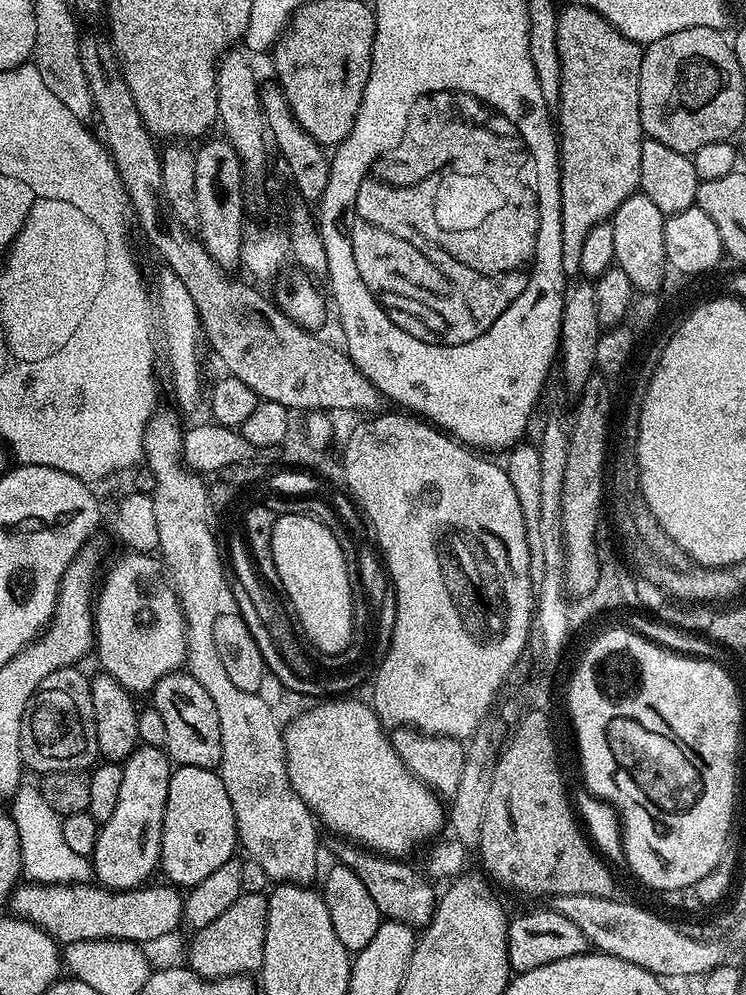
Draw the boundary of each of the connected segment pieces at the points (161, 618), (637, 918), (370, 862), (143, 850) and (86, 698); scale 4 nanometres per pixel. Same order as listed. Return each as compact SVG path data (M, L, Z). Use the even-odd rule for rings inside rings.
M129 551L112 569L105 571L102 583L94 597L96 639L94 656L100 659L105 673L114 677L126 691L133 694L151 693L153 686L163 676L179 672L185 667L188 647L184 633L184 615L176 600L176 592L162 571L162 564L155 555Z
M570 894L554 896L550 900L551 911L570 918L578 930L588 939L595 951L603 952L619 960L642 966L655 976L697 976L703 977L720 964L725 963L723 943L720 940L695 940L682 934L675 923L663 920L636 904L627 904L612 896L591 896L590 894Z
M344 842L341 845L339 863L354 870L354 874L362 878L366 891L370 894L370 898L374 898L374 906L378 906L384 920L397 920L408 924L414 930L427 928L436 909L438 892L431 888L433 885L423 875L420 877L403 859L382 856L378 852L370 852L351 842Z
M137 746L123 761L122 791L114 814L100 825L98 842L90 857L94 876L105 888L131 890L139 888L160 862L162 822L166 810L166 794L174 765L163 747Z
M79 667L59 668L42 681L42 686L34 690L26 706L22 722L22 758L29 773L57 772L58 770L88 770L97 763L100 751L94 734L94 706L90 698L90 680L80 673Z

